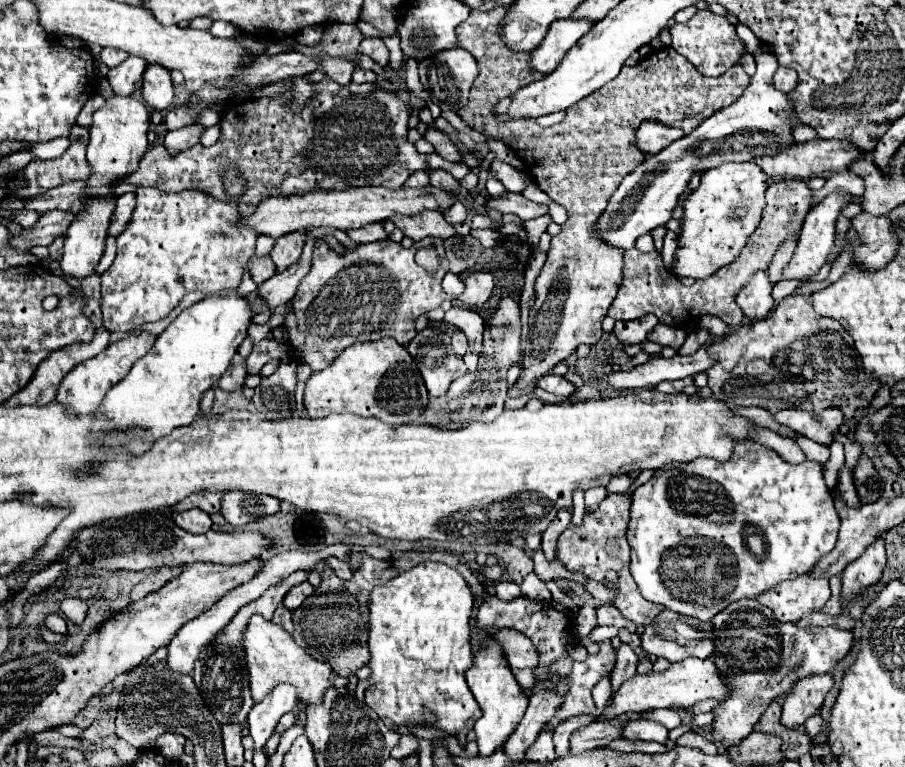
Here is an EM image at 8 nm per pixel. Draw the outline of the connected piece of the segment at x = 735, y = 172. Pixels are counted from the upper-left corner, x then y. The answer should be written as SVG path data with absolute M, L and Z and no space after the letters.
M753 161L723 163L715 169L701 173L699 189L691 191L685 201L683 227L679 247L675 251L673 273L679 277L705 279L723 265L729 265L747 245L751 233L759 227L767 207L765 193L769 177Z

